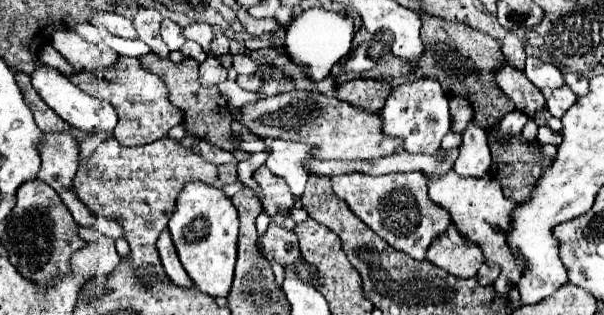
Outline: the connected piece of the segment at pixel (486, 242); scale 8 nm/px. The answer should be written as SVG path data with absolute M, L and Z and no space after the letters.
M448 171L446 175L424 173L424 177L426 177L430 199L450 213L452 223L466 239L470 239L474 245L482 249L484 263L490 267L492 265L500 267L500 275L494 283L494 289L502 295L510 293L510 289L518 285L518 279L524 273L524 263L518 259L518 255L512 251L512 247L506 241L508 231L512 227L512 213L518 205L512 199L504 197L500 183L496 183L496 179L492 177L464 179L458 177L454 171Z

